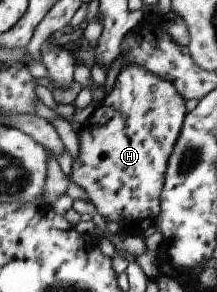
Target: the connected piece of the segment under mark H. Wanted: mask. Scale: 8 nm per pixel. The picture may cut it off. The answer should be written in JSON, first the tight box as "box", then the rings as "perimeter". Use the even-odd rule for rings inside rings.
{"box":[68,64,185,238],"perimeter":[[[129,64],[120,69],[109,94],[80,121],[79,152],[68,181],[85,192],[99,216],[115,222],[122,236],[143,238],[153,230],[167,158],[185,117],[184,102],[165,78]]]}

